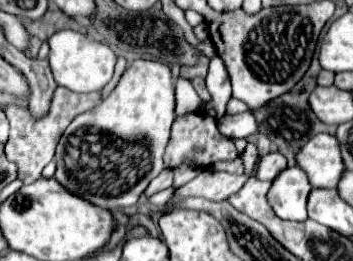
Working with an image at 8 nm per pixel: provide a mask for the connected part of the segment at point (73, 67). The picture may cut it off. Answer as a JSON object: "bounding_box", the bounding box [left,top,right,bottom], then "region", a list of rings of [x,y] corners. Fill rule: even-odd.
{"bounding_box":[49,31,117,93],"region":[[[57,31],[49,39],[49,47],[51,47],[49,63],[57,85],[67,87],[75,93],[93,93],[93,91],[101,91],[111,81],[117,57],[109,45],[89,41],[85,35],[77,31]]]}

